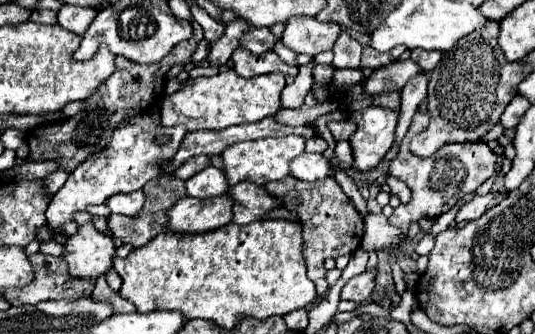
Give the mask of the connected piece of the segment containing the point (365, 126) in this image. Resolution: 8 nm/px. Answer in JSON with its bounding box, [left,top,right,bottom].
[350,106,398,172]

